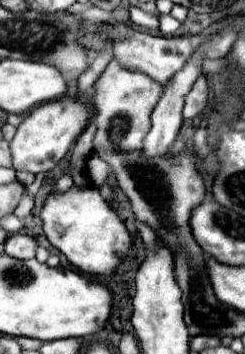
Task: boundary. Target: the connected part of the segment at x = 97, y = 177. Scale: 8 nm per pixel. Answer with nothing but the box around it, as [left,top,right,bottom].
[86,151,109,186]

